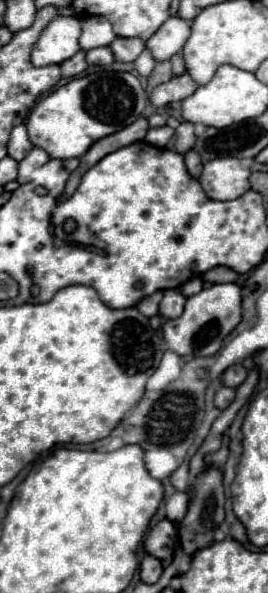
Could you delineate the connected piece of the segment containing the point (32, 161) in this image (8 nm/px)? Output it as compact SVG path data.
M33 147L33 149L29 151L29 155L19 163L17 181L19 181L19 183L27 183L27 181L29 181L29 169L33 169L33 167L37 167L37 165L45 165L49 159L51 159L51 157L49 157L43 149Z

